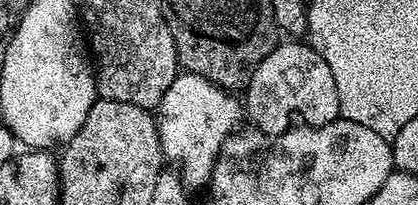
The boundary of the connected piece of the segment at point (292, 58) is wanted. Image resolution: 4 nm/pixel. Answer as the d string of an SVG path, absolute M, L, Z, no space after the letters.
M282 41L278 46L256 65L256 73L252 73L252 81L244 92L244 115L251 119L253 126L265 135L279 135L295 125L319 127L328 125L341 116L340 97L336 97L336 81L332 81L332 69L328 69L328 61L316 53L316 49L306 41Z

